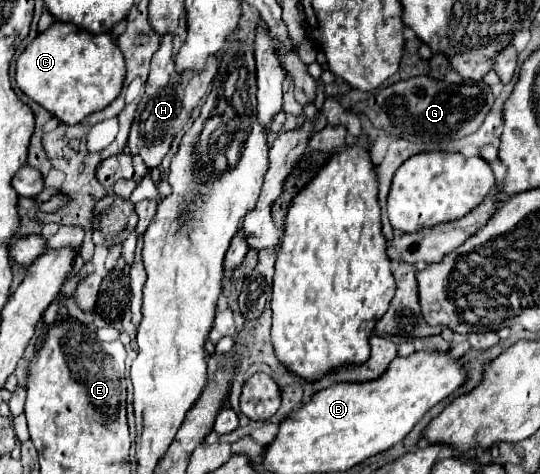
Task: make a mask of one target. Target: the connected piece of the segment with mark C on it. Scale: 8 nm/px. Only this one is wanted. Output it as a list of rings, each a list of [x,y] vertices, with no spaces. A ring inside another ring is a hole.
[[[58,20],[48,30],[40,32],[28,44],[28,48],[18,56],[18,62],[16,62],[16,84],[20,86],[20,90],[30,100],[38,102],[48,112],[52,112],[64,124],[78,124],[86,116],[106,108],[120,94],[124,76],[126,76],[126,60],[110,32],[108,34],[90,34],[88,30],[70,26],[70,24],[58,22]]]

